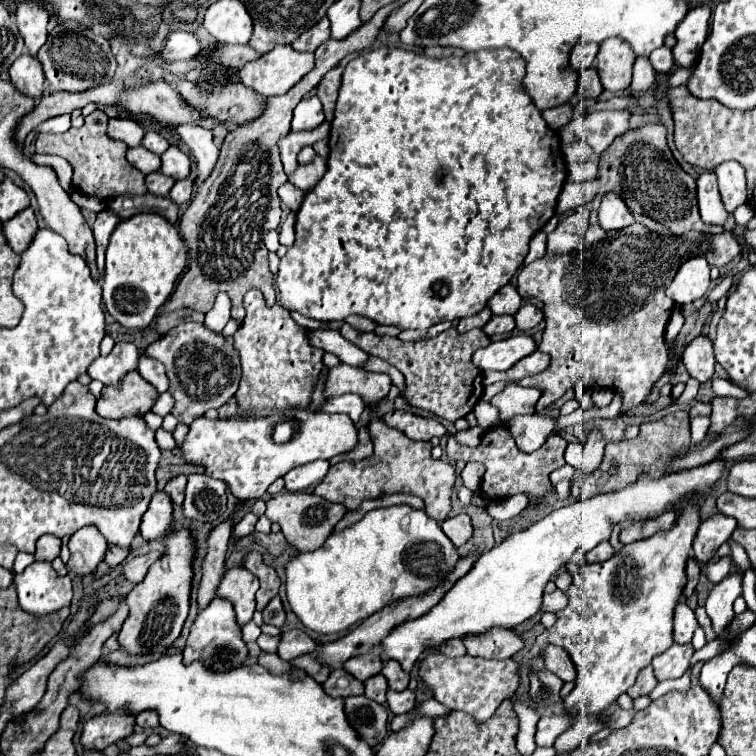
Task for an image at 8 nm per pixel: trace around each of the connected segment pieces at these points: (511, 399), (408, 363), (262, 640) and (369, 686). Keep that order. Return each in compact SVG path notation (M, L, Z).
M517 383L505 385L501 393L497 393L491 403L499 409L501 421L507 423L515 415L527 415L535 411L535 405L541 397L541 389L537 387L521 387Z
M341 325L339 333L363 349L367 355L375 355L395 365L405 377L405 389L401 397L417 407L425 409L437 417L443 417L455 423L461 417L467 417L473 411L475 403L483 393L481 371L471 363L473 351L487 347L491 339L481 329L471 329L467 333L457 333L453 327L437 335L435 339L423 339L417 343L405 343L397 337L379 337L375 333L359 333L349 325Z
M262 633L257 639L257 644L261 650L268 653L276 653L280 643L280 636L269 636Z
M381 673L377 677L371 677L369 681L365 681L365 697L383 705L385 703L385 693L387 693L387 681Z

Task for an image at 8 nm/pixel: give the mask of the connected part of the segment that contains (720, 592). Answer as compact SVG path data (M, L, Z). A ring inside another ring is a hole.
M727 575L721 583L717 583L705 603L707 615L713 621L713 631L721 633L735 617L733 601L741 595L741 575Z

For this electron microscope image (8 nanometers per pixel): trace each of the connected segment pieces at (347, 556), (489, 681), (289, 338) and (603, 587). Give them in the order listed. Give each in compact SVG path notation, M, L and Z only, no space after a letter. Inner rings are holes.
M407 505L387 507L369 511L361 521L353 523L343 531L333 531L333 535L315 551L299 553L285 565L285 587L291 611L299 621L317 633L339 633L349 629L353 623L363 621L377 613L389 601L421 595L433 585L445 579L445 573L457 563L457 549L445 537L439 523L425 515L425 511L415 511Z
M439 651L427 653L427 657L419 663L419 677L433 691L433 697L455 711L465 711L477 717L477 721L489 719L503 699L513 697L519 685L519 673L521 667L517 667L513 659L493 661L493 659L475 659L469 655L451 659L441 655Z
M259 289L247 291L243 299L247 311L243 325L235 333L235 349L241 355L243 377L237 391L237 401L243 411L261 409L289 409L307 407L309 395L317 383L319 371L323 369L323 351L309 345L307 331L299 327L289 311L281 305L267 307Z
M687 501L687 503L681 507L681 511L679 511L679 515L677 515L677 523L675 523L671 529L659 531L659 533L655 533L655 535L649 537L649 539L623 545L623 549L617 551L611 559L601 561L601 563L583 563L581 569L579 569L577 573L573 573L571 587L565 591L569 603L567 603L565 609L561 609L561 611L555 613L557 621L555 621L555 625L553 625L551 629L547 629L547 633L549 633L549 637L547 637L549 643L551 643L551 645L557 645L557 647L561 647L561 649L565 649L565 651L571 655L571 659L573 659L573 663L575 663L575 669L577 669L575 687L573 687L573 691L571 691L571 693L565 697L565 701L563 701L569 713L577 713L577 715L583 715L583 717L595 717L595 715L599 715L605 707L609 707L611 703L615 703L615 699L617 699L621 693L625 693L625 691L635 683L637 673L639 673L643 667L647 667L655 655L667 651L667 649L673 645L673 611L675 611L675 607L677 607L677 603L679 603L679 599L681 599L681 593L683 593L683 587L685 587L685 581L687 581L687 577L685 577L685 565L687 565L689 555L691 555L691 543L693 543L693 539L695 539L695 533L697 533L697 529L699 529L699 525L701 525L699 505Z

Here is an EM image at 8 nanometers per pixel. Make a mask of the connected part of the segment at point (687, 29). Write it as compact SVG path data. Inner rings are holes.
M699 5L687 13L687 17L681 21L681 25L675 31L675 47L673 47L673 59L675 67L691 67L697 63L701 45L705 43L707 31L709 31L709 17L711 9L707 5Z

